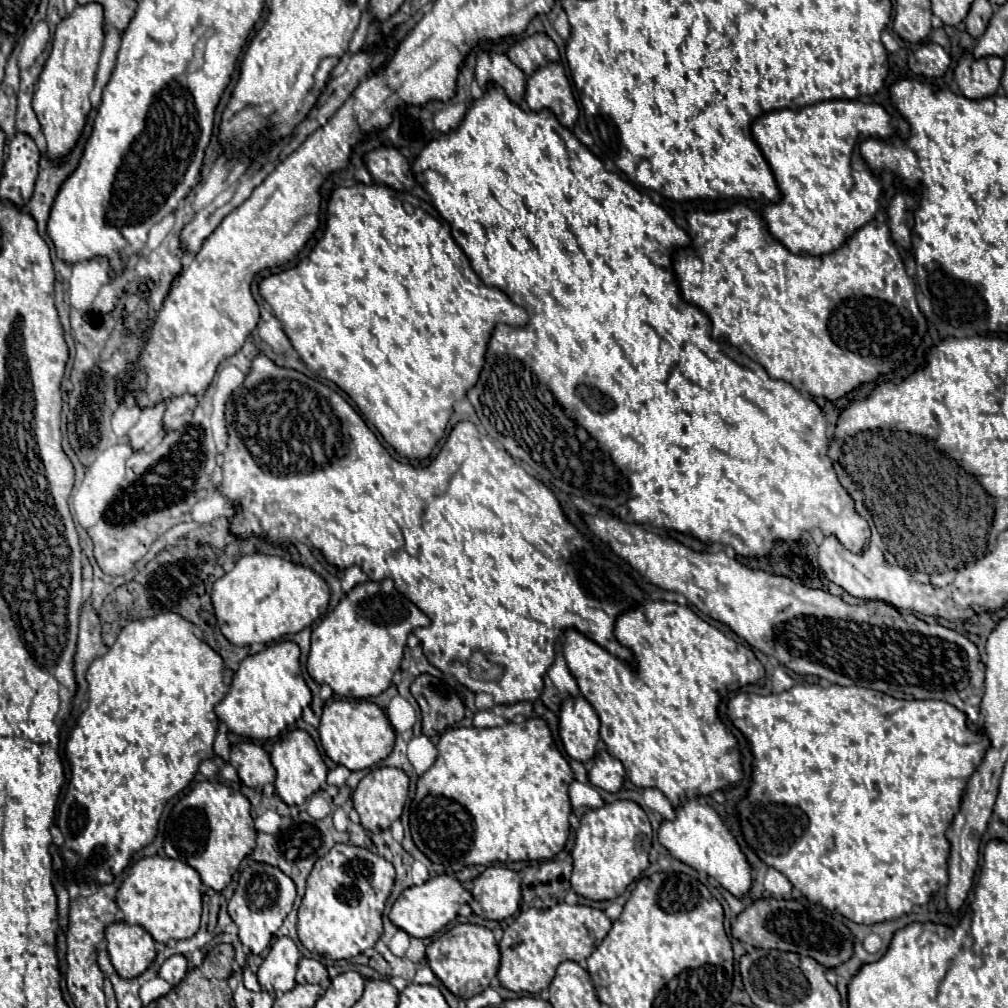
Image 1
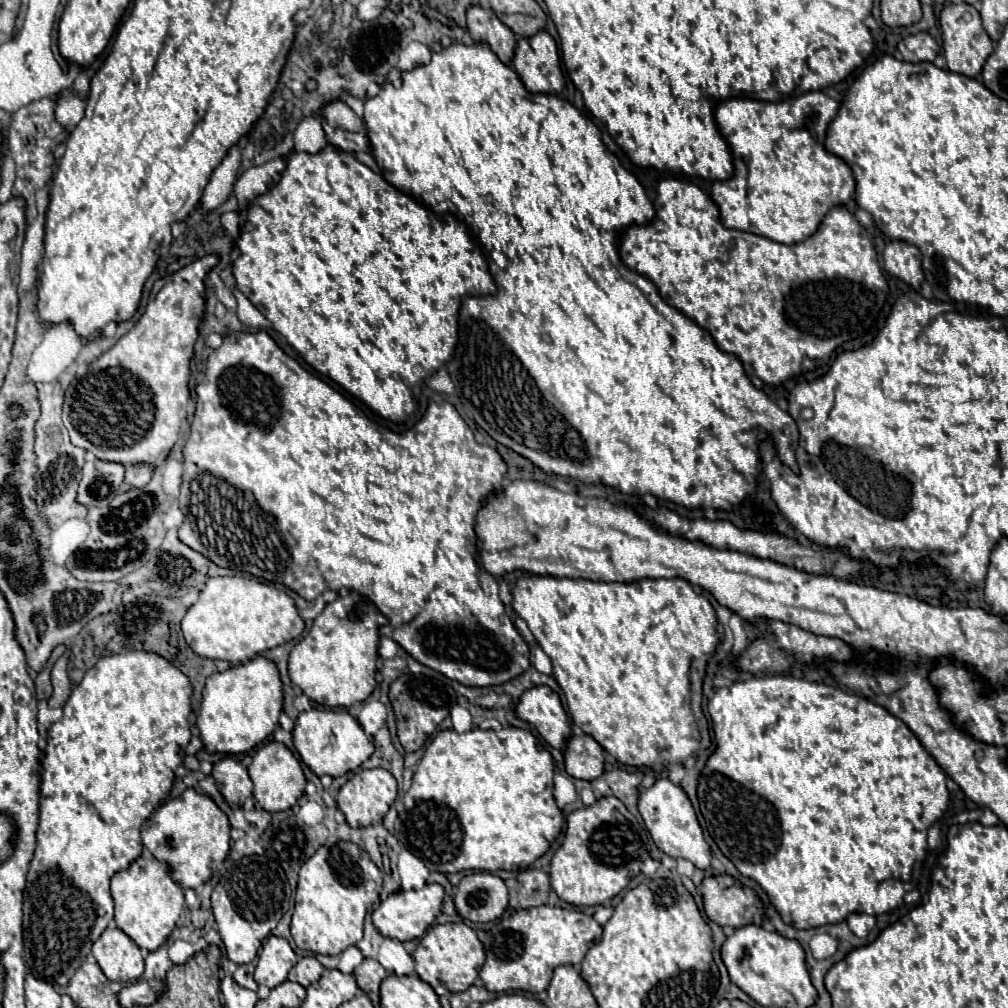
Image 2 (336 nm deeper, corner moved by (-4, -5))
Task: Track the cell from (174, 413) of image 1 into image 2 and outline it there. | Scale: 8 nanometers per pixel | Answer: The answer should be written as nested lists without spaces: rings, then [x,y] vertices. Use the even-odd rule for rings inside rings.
[[[131,464],[127,466],[127,474],[125,474],[125,482],[131,486],[131,488],[139,488],[139,486],[145,486],[151,476],[153,476],[153,466],[151,464]]]

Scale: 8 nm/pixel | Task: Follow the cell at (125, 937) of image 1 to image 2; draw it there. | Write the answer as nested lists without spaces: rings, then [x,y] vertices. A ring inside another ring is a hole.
[[[107,928],[99,936],[93,944],[93,956],[109,980],[135,982],[143,976],[143,954],[139,946],[119,928]]]

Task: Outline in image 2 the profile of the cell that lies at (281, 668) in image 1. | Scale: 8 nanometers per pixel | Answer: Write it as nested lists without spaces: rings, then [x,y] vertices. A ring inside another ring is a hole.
[[[255,656],[249,662],[231,666],[225,672],[217,672],[207,678],[205,690],[203,690],[203,702],[201,710],[197,716],[197,728],[201,732],[201,740],[205,744],[207,752],[221,752],[221,754],[241,754],[253,750],[259,742],[267,740],[275,728],[279,726],[279,714],[283,712],[283,702],[285,702],[285,692],[283,692],[283,682],[277,670],[277,664],[269,658]]]

